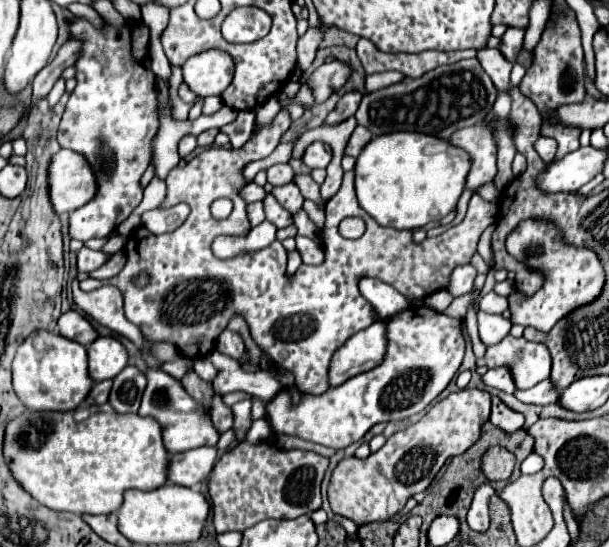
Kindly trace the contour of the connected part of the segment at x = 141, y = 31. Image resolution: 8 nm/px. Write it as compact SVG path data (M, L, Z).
M75 16L69 24L69 38L81 40L83 46L75 60L77 86L67 100L57 140L61 148L83 154L95 174L95 198L69 214L69 236L73 240L87 242L91 238L105 238L123 220L127 220L143 200L141 176L151 164L151 138L155 138L155 130L159 128L159 116L155 114L157 94L149 56L149 28L143 22L125 22L121 28L115 28L103 18L103 28L97 28L87 18Z

